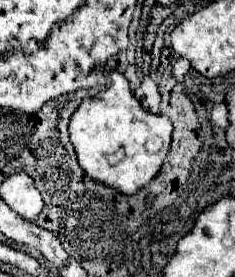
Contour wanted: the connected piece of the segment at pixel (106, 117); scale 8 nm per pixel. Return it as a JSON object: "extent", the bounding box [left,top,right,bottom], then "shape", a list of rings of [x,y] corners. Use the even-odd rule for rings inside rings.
{"extent":[69,71,171,193],"shape":[[[111,71],[111,85],[95,97],[87,97],[81,101],[81,105],[75,109],[69,133],[71,143],[77,153],[77,161],[83,167],[83,171],[117,189],[117,193],[137,193],[141,187],[145,187],[159,171],[169,145],[171,145],[171,121],[165,115],[151,113],[141,107],[137,97],[131,91],[129,81],[119,73]],[[117,149],[123,149],[125,155],[121,161],[111,163],[107,155],[115,153]]]}

